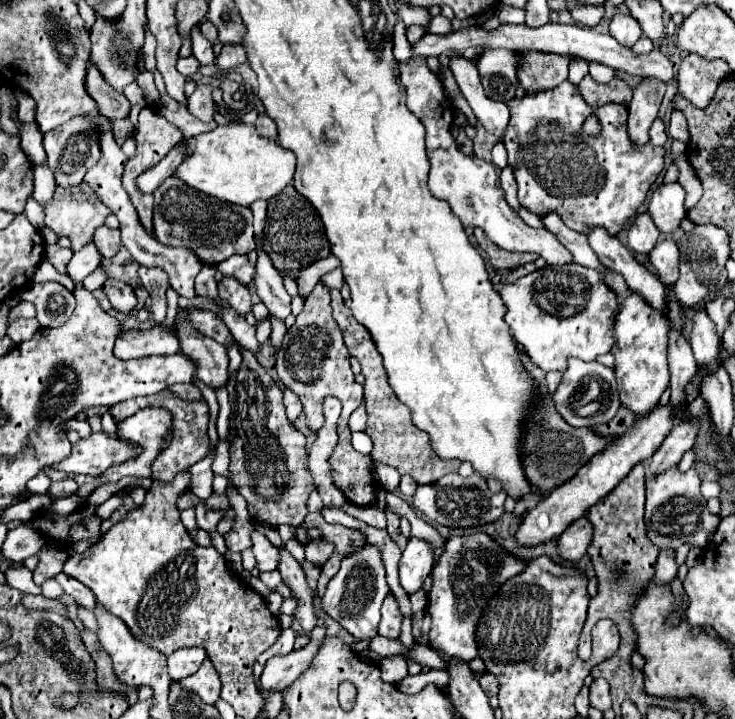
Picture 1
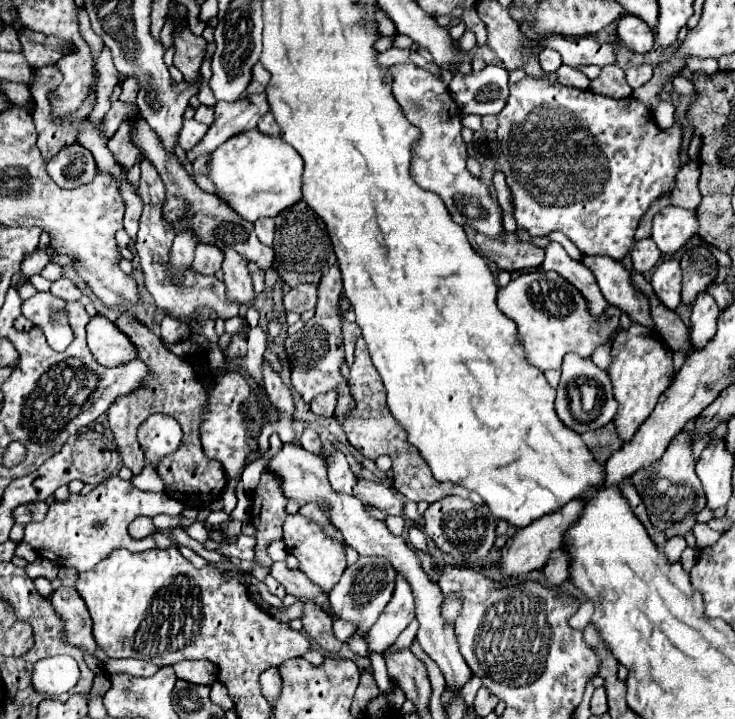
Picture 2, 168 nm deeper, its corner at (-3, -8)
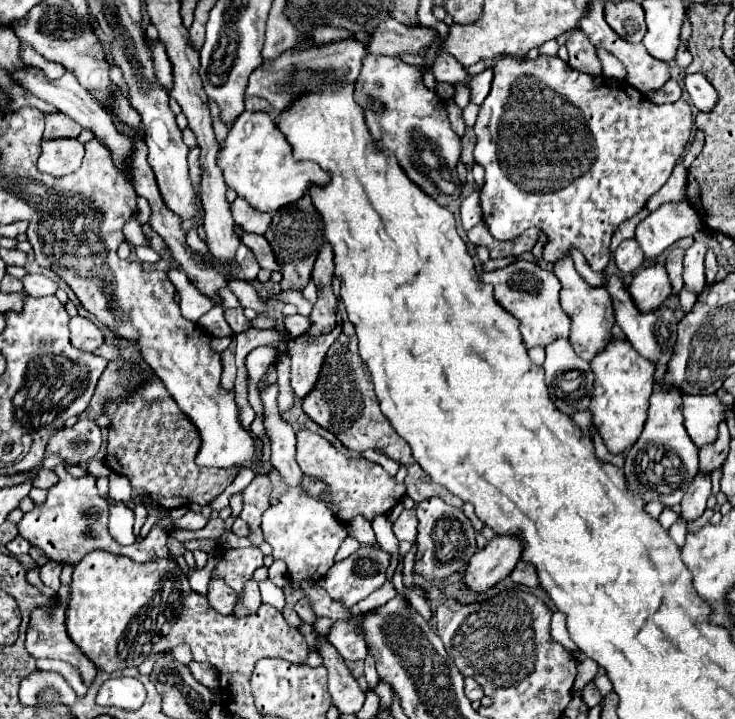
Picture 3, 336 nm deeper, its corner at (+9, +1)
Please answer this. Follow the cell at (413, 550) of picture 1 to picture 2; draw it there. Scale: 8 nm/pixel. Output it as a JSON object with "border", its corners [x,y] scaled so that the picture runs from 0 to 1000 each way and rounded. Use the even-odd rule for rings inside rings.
{"border":[[[539,798],[539,821],[531,840],[517,854],[514,865],[501,879],[503,907],[522,907],[531,896],[539,893],[541,882],[561,865],[566,848],[566,837],[561,829],[561,818],[555,818],[555,807]]]}

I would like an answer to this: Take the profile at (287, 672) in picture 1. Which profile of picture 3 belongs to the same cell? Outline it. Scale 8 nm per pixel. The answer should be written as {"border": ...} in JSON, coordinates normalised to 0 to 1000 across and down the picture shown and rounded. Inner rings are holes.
{"border":[[[525,805],[512,825],[506,825],[506,828],[501,828],[501,833],[493,833],[490,839],[484,839],[484,841],[479,844],[479,853],[487,855],[487,853],[495,853],[495,850],[503,850],[503,847],[509,847],[509,844],[522,841],[525,836],[531,836],[531,833],[536,833],[536,830],[539,830],[536,811],[533,811],[531,805]]]}

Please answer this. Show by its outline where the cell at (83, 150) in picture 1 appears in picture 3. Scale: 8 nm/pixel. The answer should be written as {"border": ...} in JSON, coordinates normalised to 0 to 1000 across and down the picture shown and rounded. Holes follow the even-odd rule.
{"border":[[[68,193],[57,196],[57,216],[52,221],[52,238],[84,246],[101,241],[114,218],[114,202],[103,193]]]}

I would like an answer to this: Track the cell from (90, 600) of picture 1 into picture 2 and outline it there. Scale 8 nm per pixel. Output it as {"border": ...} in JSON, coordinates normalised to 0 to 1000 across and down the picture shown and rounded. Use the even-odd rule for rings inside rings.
{"border":[[[82,815],[71,829],[68,837],[76,848],[76,854],[87,862],[90,868],[90,887],[95,896],[117,901],[128,910],[131,893],[125,890],[125,860],[122,851],[103,823],[103,818],[90,818]]]}

